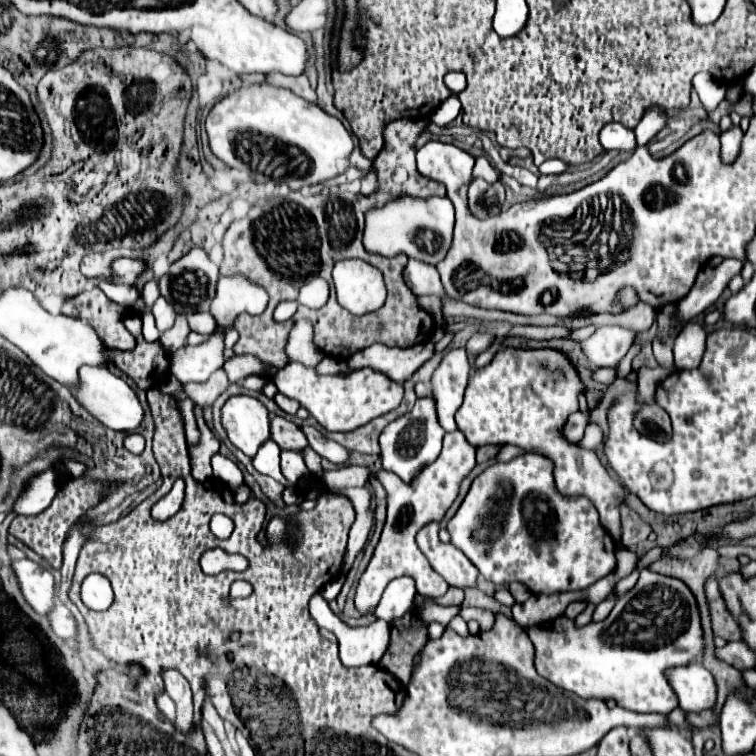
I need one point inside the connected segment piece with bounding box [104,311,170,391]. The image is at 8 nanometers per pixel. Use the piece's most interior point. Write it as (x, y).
(147, 365)

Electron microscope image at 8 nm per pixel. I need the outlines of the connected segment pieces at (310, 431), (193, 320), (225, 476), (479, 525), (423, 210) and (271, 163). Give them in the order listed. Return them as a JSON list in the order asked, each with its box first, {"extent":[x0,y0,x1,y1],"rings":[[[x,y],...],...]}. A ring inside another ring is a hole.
[{"extent":[300,425,348,465],"rings":[[[302,425],[300,429],[302,429],[302,433],[306,435],[308,445],[310,445],[320,457],[326,457],[328,461],[338,463],[338,465],[344,465],[344,463],[346,463],[346,459],[348,459],[348,451],[346,451],[342,445],[338,445],[338,443],[332,441],[332,439],[322,437],[322,433],[320,433],[316,427]]]},{"extent":[188,313,214,335],"rings":[[[196,313],[196,315],[190,315],[188,317],[188,323],[190,323],[190,329],[200,333],[200,335],[208,335],[212,329],[214,329],[214,319],[210,313]]]},{"extent":[212,453,244,489],"rings":[[[220,453],[212,457],[212,469],[214,469],[214,477],[222,479],[230,489],[236,489],[244,483],[242,471],[238,469],[238,465]]]},{"extent":[446,453,616,595],"rings":[[[526,453],[508,463],[492,463],[472,481],[464,501],[448,521],[446,531],[450,543],[458,547],[488,581],[496,585],[520,581],[536,595],[564,593],[586,589],[616,569],[616,543],[602,529],[598,511],[590,505],[588,497],[560,495],[554,485],[552,469],[552,461],[536,453]]]},{"extent":[364,195,454,265],"rings":[[[402,195],[388,201],[382,207],[366,211],[364,227],[364,247],[368,253],[380,257],[396,257],[404,253],[410,259],[436,265],[444,259],[450,249],[454,229],[454,205],[448,197],[426,197],[418,199],[412,195]]]},{"extent":[206,83,354,189],"rings":[[[268,83],[240,87],[238,91],[220,99],[206,117],[206,131],[212,153],[228,167],[250,173],[250,177],[258,183],[274,179],[276,183],[286,183],[290,189],[322,183],[340,175],[342,169],[348,167],[348,155],[354,149],[350,133],[336,117],[324,113],[318,105],[294,95],[290,89],[278,89]]]}]

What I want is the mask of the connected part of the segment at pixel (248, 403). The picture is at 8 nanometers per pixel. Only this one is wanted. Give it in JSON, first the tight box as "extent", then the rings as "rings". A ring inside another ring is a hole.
{"extent":[222,395,270,457],"rings":[[[234,395],[222,405],[222,427],[232,441],[248,457],[270,437],[268,409],[250,395]]]}

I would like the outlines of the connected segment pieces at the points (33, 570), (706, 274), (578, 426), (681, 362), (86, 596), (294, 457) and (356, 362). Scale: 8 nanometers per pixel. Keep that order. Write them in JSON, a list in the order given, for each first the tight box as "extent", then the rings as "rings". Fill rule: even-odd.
[{"extent":[12,559,54,615],"rings":[[[14,559],[12,571],[26,603],[40,615],[46,615],[54,603],[54,577],[50,571],[30,559]]]},{"extent":[678,259,742,321],"rings":[[[724,259],[718,267],[702,267],[694,289],[678,303],[678,317],[688,321],[708,309],[728,287],[730,279],[742,271],[742,265],[740,259]]]},{"extent":[562,411,588,443],"rings":[[[576,411],[576,413],[572,413],[572,415],[568,417],[568,421],[564,423],[562,435],[564,435],[566,441],[570,441],[570,443],[578,443],[578,441],[582,439],[582,435],[584,435],[584,427],[586,427],[586,425],[588,425],[588,417],[586,417],[584,413]]]},{"extent":[674,323,707,369],"rings":[[[688,323],[674,341],[674,359],[678,369],[694,369],[706,351],[707,333],[698,323]]]},{"extent":[82,573,112,611],"rings":[[[92,573],[82,583],[82,601],[94,611],[106,611],[112,605],[112,589],[106,577]]]},{"extent":[282,451,308,485],"rings":[[[282,451],[282,473],[292,485],[298,485],[298,481],[308,475],[304,459],[298,451]]]},{"extent":[348,343,430,383],"rings":[[[374,343],[374,345],[366,347],[364,351],[354,353],[348,359],[348,369],[350,371],[362,369],[362,367],[378,369],[378,371],[386,373],[390,379],[402,383],[428,357],[430,357],[430,345],[414,345],[412,349],[390,349],[382,343]]]}]

